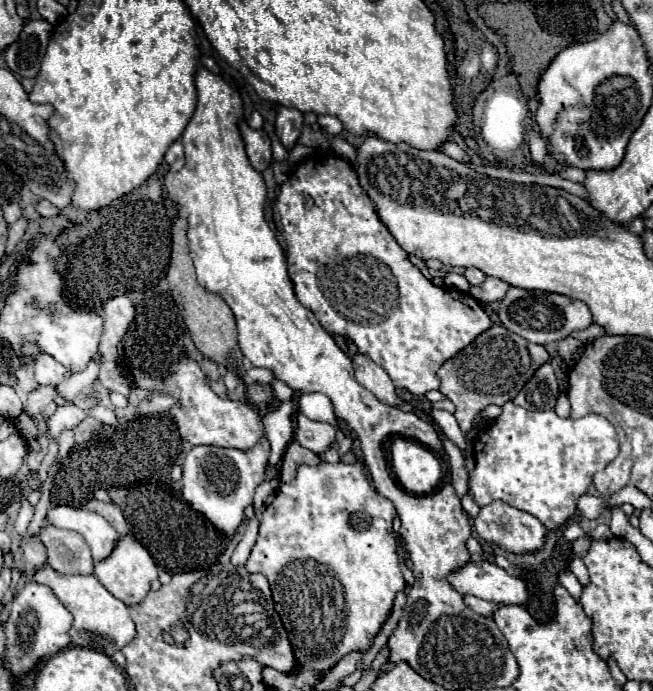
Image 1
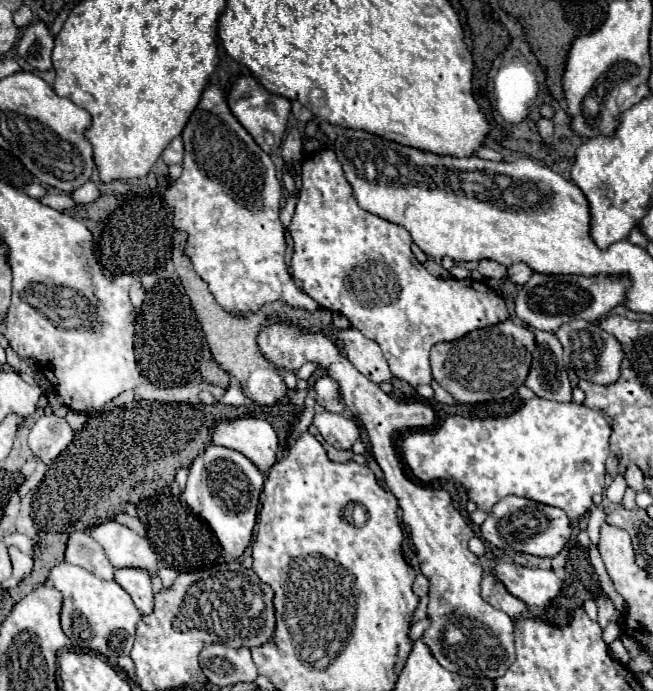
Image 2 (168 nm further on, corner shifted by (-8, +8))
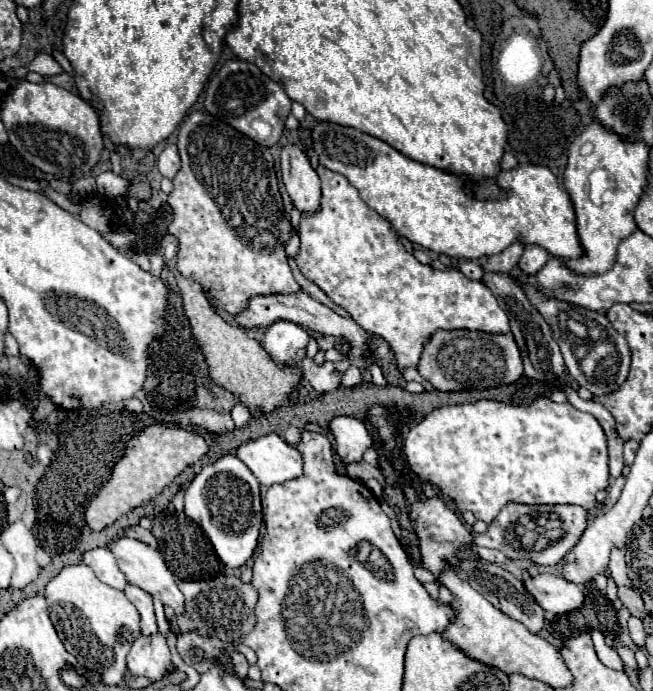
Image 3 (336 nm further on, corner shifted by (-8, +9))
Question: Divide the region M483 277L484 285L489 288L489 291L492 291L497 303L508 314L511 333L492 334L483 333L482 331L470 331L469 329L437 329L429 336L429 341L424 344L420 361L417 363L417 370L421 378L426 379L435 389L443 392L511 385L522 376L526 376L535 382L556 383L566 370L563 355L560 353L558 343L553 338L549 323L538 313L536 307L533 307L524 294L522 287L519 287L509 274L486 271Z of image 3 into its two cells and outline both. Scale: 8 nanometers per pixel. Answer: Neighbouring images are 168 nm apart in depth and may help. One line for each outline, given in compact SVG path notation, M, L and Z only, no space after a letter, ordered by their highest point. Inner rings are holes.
M486 271L483 277L484 285L492 291L497 303L508 314L511 334L522 358L523 376L535 382L556 383L566 370L563 355L553 338L549 323L538 313L536 307L533 307L522 287L519 287L509 274Z
M437 329L422 348L417 370L438 391L466 391L511 385L523 376L523 363L511 333Z

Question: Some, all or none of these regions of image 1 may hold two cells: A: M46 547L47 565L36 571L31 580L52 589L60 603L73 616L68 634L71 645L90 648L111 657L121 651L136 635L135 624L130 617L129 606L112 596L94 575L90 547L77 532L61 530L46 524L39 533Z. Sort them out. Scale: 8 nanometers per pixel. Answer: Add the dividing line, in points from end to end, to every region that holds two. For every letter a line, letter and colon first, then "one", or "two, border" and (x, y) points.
A: two, border (47, 565), (61, 573), (92, 575)

